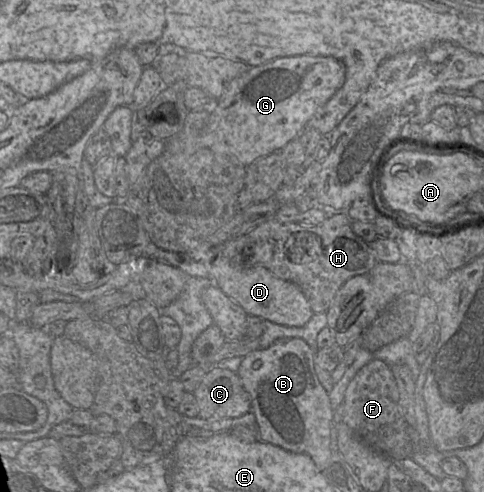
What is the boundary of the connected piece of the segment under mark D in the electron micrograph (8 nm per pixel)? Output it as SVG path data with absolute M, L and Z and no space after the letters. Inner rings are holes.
M220 253L211 262L211 277L213 283L250 316L259 316L280 325L301 327L314 314L309 301L298 285L275 276L265 266L236 266Z

